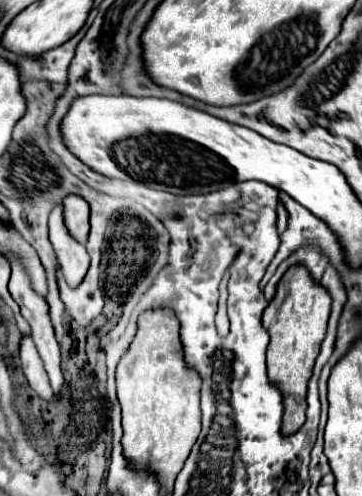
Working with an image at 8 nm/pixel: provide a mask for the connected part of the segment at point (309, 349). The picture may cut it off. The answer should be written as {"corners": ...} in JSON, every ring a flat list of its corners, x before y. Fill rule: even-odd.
{"corners":[[302,266,290,268,278,282,278,292,268,304,262,316,262,326,268,330,268,378,278,386,284,396,282,434,294,434,306,420,306,388,312,376,314,362,320,352,320,344,326,336,326,324,330,316,330,296,316,284,308,270]]}

